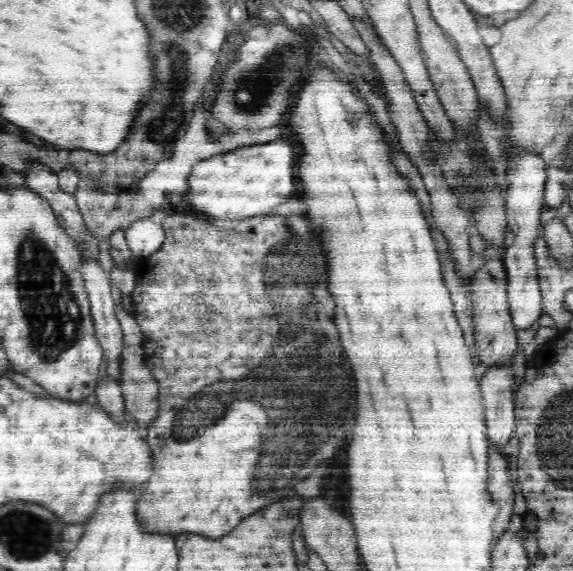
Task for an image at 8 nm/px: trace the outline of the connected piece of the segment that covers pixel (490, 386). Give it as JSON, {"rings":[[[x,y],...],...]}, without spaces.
{"rings":[[[513,360],[511,364],[508,366],[490,366],[482,375],[482,380],[479,382],[479,388],[482,392],[482,397],[485,400],[485,405],[487,406],[485,421],[487,428],[487,437],[488,442],[491,446],[495,446],[496,449],[502,449],[505,445],[508,445],[510,442],[510,438],[515,434],[516,428],[516,419],[515,419],[515,393],[513,391],[513,385],[515,382],[513,381],[513,372],[511,366],[513,364]]]}

